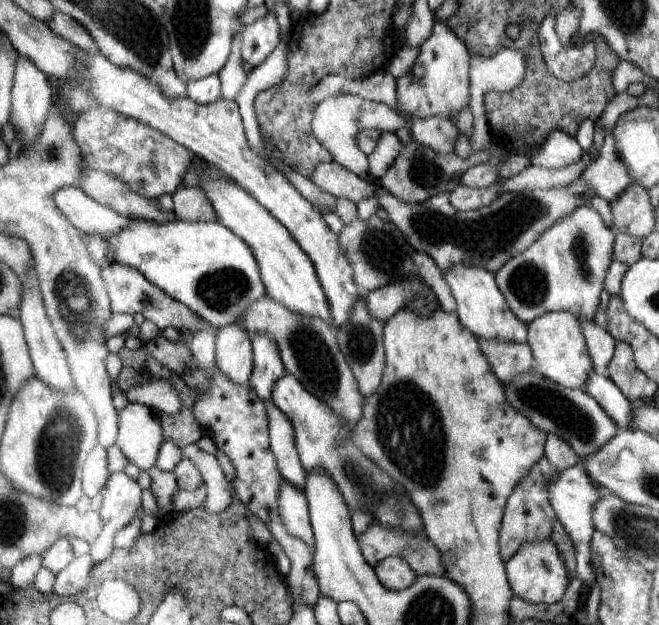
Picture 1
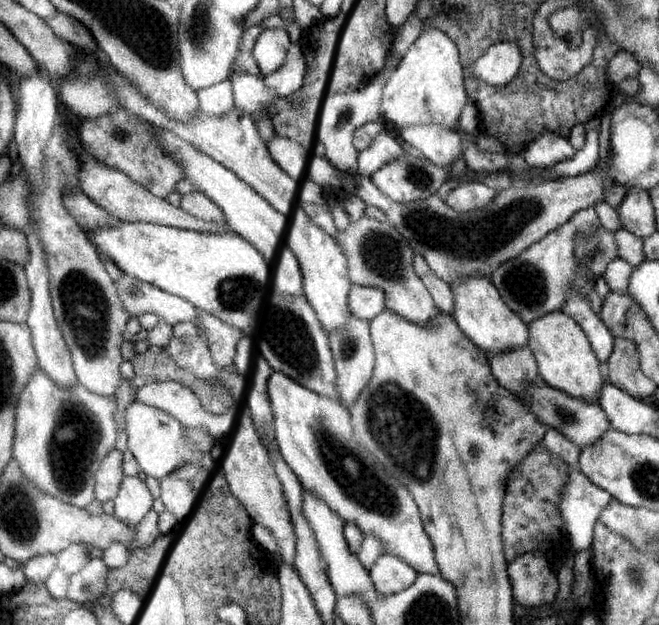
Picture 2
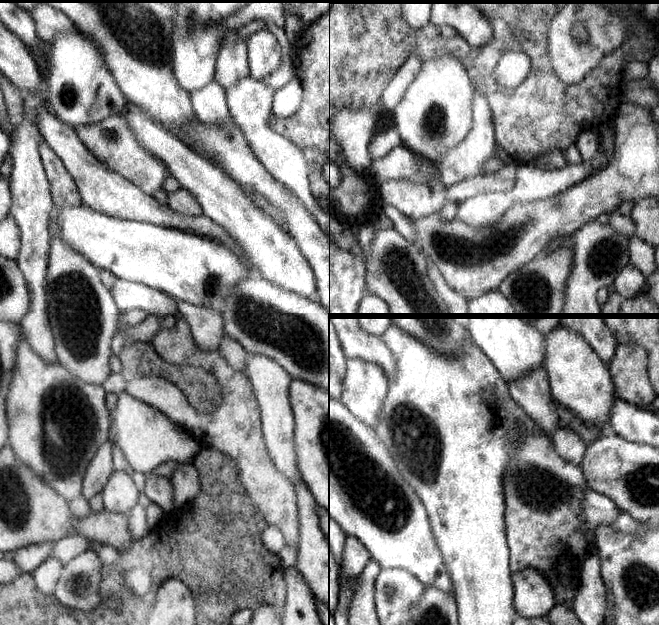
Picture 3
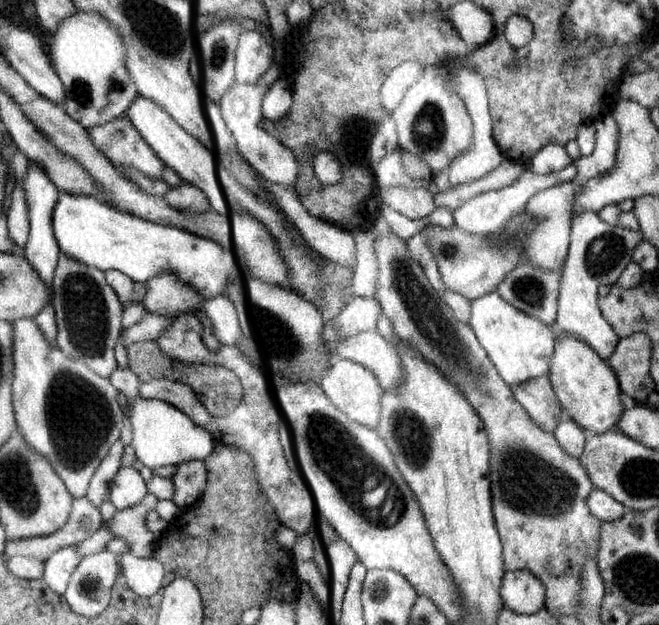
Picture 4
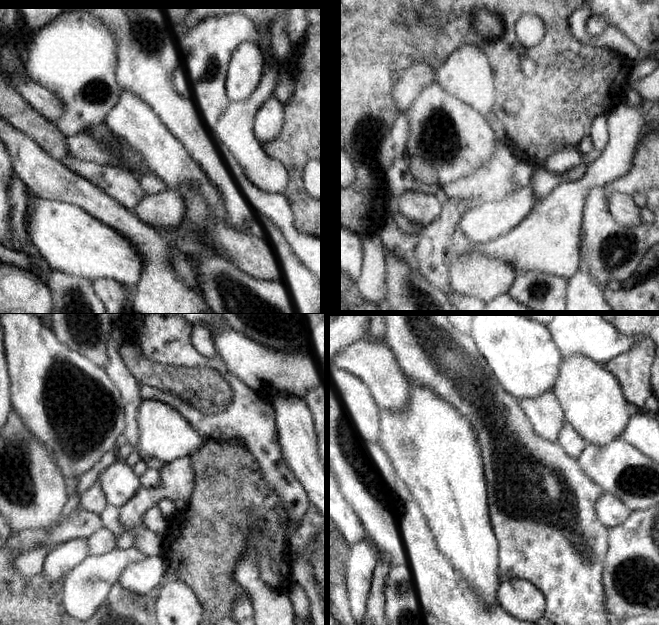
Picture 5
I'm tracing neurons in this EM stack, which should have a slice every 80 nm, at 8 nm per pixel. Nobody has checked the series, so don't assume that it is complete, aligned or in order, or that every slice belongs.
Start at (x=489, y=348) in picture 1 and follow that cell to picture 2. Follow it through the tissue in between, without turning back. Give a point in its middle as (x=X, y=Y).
(x=513, y=371)

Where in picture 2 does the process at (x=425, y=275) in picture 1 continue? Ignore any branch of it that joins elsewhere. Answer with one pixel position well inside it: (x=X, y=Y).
(x=442, y=295)

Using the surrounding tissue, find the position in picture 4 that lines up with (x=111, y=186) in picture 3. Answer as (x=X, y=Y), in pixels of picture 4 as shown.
(x=119, y=183)

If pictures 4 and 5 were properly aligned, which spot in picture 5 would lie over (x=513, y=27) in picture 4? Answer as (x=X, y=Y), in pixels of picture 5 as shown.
(x=523, y=25)

